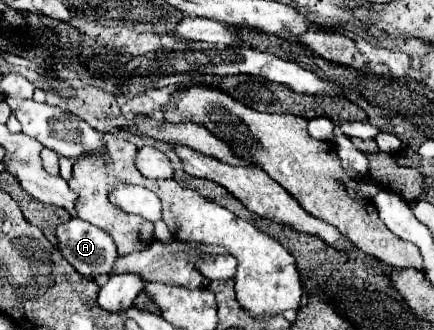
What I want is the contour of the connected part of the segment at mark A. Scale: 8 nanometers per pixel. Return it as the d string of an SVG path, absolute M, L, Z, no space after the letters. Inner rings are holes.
M78 217L62 223L62 227L56 227L56 237L58 237L58 249L64 255L64 259L86 279L94 279L96 275L112 275L114 261L120 257L116 251L114 239L100 227L82 221Z

